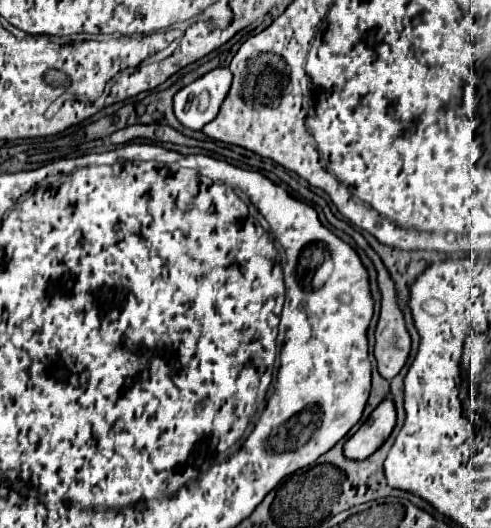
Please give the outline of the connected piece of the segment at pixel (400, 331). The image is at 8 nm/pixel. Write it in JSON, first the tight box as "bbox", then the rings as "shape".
{"bbox":[351,229,411,380],"shape":[[[353,229],[351,237],[355,239],[355,243],[371,257],[371,261],[375,263],[377,267],[377,273],[379,273],[379,289],[381,289],[381,315],[379,315],[379,323],[377,323],[375,331],[375,345],[374,345],[374,356],[377,361],[377,367],[380,375],[390,380],[396,376],[399,371],[407,363],[407,357],[411,353],[411,335],[407,331],[407,325],[405,325],[405,317],[403,317],[403,311],[399,309],[399,297],[397,297],[397,289],[395,289],[395,283],[393,279],[389,277],[389,271],[385,269],[381,257],[371,249],[371,245],[363,239],[361,233],[357,233]]]}

